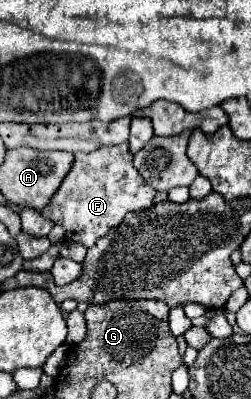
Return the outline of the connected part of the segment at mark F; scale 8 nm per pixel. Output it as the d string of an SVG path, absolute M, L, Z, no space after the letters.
M123 142L117 146L103 146L89 154L75 154L75 164L69 176L65 176L61 188L41 214L61 224L69 242L79 242L91 248L97 238L119 226L127 212L149 208L153 204L153 196L155 190L149 188L143 176L133 168L133 154L129 152L129 144Z

